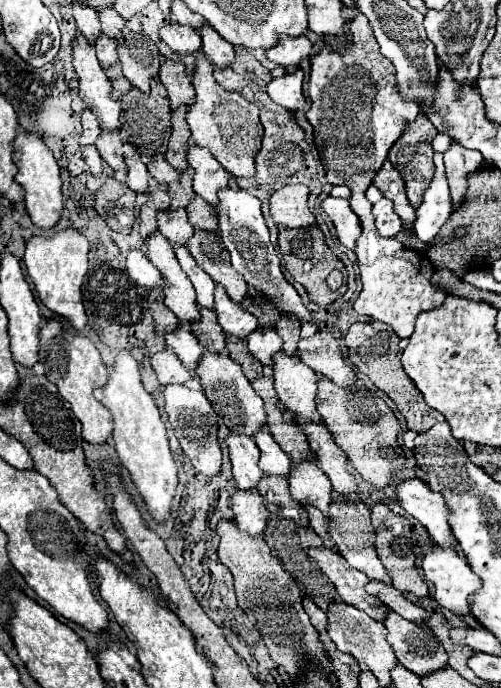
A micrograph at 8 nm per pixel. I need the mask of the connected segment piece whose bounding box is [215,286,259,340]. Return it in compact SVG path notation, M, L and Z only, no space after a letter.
M217 286L215 290L215 312L217 322L229 336L237 336L241 340L249 338L257 330L257 318L243 310L239 304L231 302L229 294L223 290L223 286Z

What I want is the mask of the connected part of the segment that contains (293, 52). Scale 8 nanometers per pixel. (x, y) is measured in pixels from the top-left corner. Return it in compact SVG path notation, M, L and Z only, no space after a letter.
M307 36L283 38L283 40L279 42L279 46L267 50L267 58L273 60L275 64L279 64L279 66L297 68L303 58L311 56L311 48L313 48L313 44L309 42Z

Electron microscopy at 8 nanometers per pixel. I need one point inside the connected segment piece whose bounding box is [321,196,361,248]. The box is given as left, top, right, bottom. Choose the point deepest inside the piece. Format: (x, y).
(346, 222)

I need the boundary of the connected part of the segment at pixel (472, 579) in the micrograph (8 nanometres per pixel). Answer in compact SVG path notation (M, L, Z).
M435 546L435 550L431 550L423 556L421 568L425 572L425 578L429 582L433 582L433 586L435 586L435 596L433 598L437 600L437 604L451 610L455 616L463 616L467 620L467 624L471 624L471 628L477 628L479 622L471 616L469 596L475 594L481 588L481 578L469 568L463 554L459 554L457 550L445 550L445 548Z

